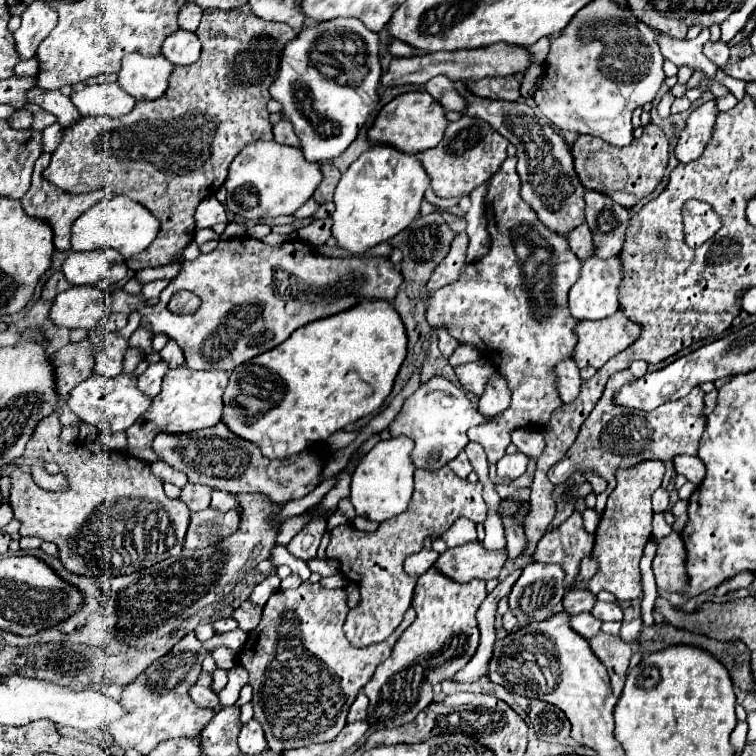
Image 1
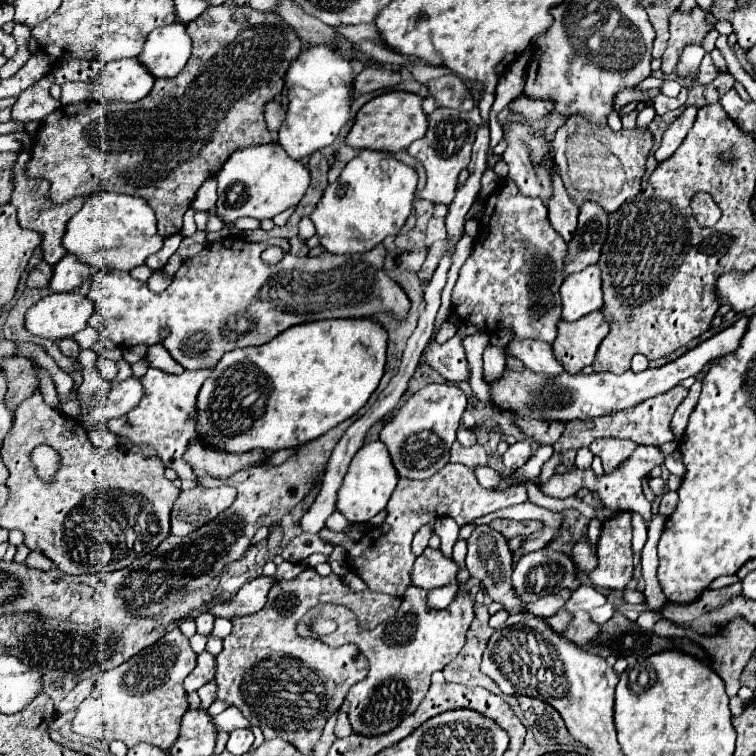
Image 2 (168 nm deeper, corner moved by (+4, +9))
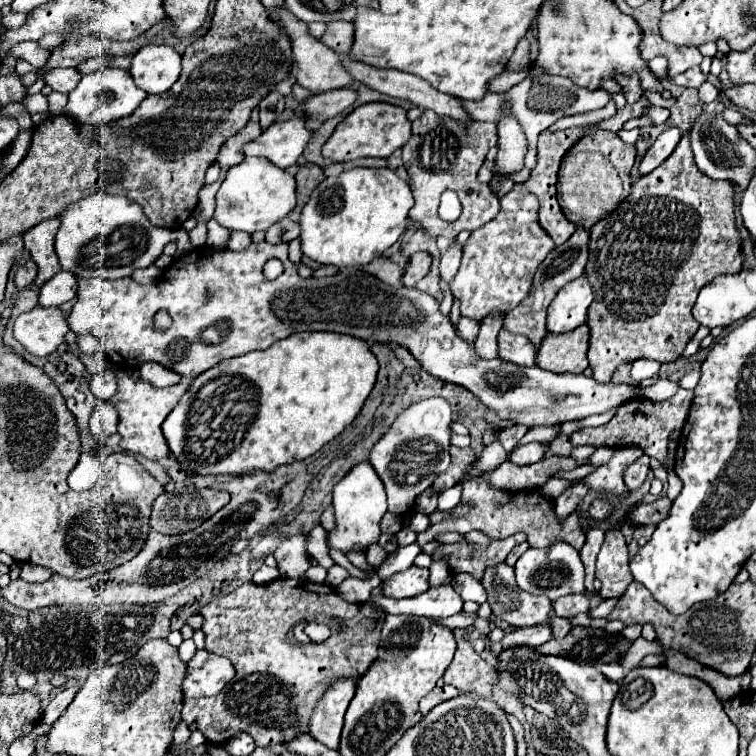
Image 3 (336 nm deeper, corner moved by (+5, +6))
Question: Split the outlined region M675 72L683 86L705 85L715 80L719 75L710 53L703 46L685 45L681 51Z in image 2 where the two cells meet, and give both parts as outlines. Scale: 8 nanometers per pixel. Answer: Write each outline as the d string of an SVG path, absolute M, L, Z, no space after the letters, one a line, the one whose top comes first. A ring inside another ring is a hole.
M685 45L685 48L681 51L679 61L677 61L677 68L675 70L683 86L689 88L697 85L695 74L705 55L706 50L704 50L703 46Z
M706 53L704 56L704 59L701 60L698 71L696 71L695 79L697 82L697 85L705 85L709 82L712 82L712 80L715 80L719 75L719 69L716 69L714 65L714 61L712 61L712 57L710 56L710 53Z

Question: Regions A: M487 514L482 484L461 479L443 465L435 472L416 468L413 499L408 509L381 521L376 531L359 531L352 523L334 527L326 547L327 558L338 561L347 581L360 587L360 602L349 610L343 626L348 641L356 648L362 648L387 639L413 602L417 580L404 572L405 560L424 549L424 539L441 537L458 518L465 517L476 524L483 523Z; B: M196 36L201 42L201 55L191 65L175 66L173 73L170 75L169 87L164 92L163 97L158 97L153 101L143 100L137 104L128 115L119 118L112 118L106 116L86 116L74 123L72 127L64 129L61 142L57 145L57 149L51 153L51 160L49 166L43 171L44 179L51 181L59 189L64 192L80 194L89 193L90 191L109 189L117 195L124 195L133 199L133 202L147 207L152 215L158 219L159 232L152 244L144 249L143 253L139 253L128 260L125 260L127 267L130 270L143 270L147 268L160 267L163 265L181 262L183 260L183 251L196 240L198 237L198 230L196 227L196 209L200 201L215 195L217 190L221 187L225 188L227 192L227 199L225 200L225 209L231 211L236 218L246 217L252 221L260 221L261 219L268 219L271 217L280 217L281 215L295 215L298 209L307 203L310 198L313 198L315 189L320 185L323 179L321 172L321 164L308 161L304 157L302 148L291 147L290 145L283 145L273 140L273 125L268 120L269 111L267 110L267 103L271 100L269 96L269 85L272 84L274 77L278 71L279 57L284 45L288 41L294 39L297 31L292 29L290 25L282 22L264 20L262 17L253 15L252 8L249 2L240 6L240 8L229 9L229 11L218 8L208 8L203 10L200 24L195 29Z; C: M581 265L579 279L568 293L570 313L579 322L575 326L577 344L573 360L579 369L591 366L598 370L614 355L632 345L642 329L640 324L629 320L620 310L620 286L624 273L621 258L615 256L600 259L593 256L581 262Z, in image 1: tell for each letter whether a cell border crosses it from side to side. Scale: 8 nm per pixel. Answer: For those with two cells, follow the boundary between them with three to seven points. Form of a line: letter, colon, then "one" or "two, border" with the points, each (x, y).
A: one
B: two, border (272, 140), (258, 139), (246, 144), (231, 160), (223, 186)
C: two, border (619, 310), (602, 318), (578, 321)

